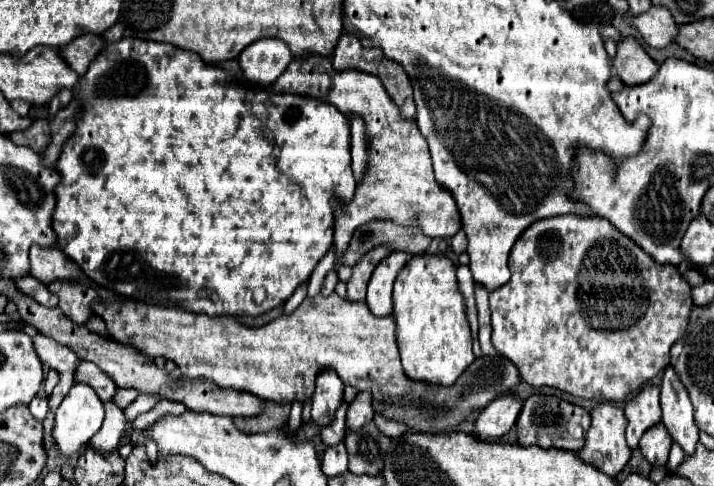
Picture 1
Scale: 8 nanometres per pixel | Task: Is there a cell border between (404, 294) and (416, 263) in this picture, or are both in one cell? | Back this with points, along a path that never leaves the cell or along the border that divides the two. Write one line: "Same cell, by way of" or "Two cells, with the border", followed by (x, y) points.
Same cell, by way of (412, 279)

